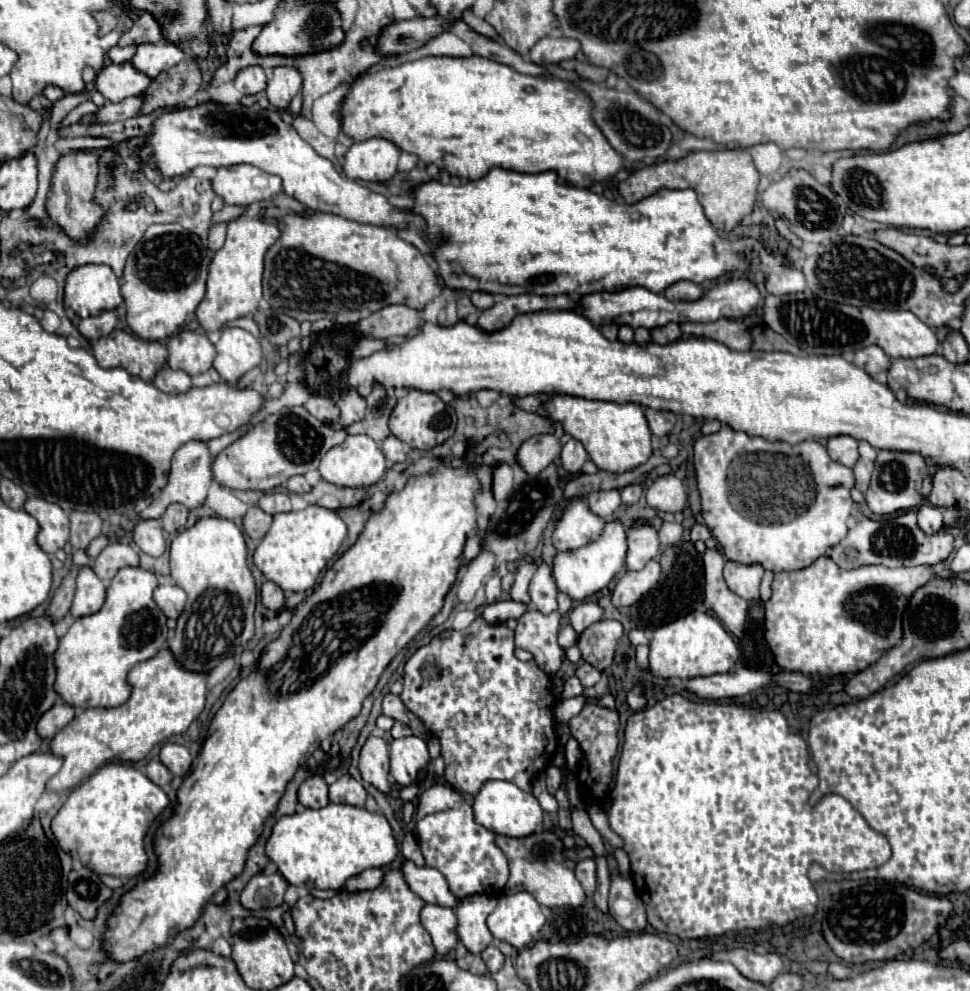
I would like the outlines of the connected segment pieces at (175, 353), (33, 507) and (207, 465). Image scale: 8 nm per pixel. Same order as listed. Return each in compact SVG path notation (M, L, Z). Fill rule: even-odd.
M181 331L173 335L167 343L167 351L167 365L171 369L185 371L191 377L205 373L215 359L215 345L207 339L205 333L197 331Z
M27 499L23 507L29 515L33 515L39 523L39 533L37 533L37 545L45 553L55 553L61 549L67 539L69 539L69 519L67 513L45 499Z
M189 441L189 443L185 443L185 445L173 455L167 485L155 495L153 503L139 513L139 517L141 517L141 519L161 517L171 503L181 503L181 505L185 505L185 507L189 507L189 509L203 505L203 501L205 501L205 497L207 497L207 489L209 489L209 485L213 483L213 477L211 477L211 461L213 461L213 459L211 459L211 453L209 453L209 447L207 447L205 441Z

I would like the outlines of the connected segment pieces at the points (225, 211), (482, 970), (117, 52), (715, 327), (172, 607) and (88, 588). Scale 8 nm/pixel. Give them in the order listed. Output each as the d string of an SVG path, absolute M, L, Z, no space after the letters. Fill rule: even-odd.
M225 205L219 213L213 213L213 217L211 217L211 225L227 223L229 219L237 217L237 213L241 213L241 209L245 209L245 207L239 207L239 205Z
M467 953L463 959L457 959L457 965L461 965L461 969L471 971L471 973L475 973L475 975L485 975L485 973L487 973L487 965L483 963L481 955Z
M129 45L129 47L111 47L107 51L107 59L111 59L113 63L125 63L125 61L131 61L135 53L135 45Z
M717 319L713 323L685 323L681 325L685 335L695 335L695 337L707 337L713 341L719 341L727 345L733 351L747 351L751 347L749 333L745 325L737 319Z
M161 585L155 589L153 599L157 601L157 605L163 609L163 613L167 617L177 619L181 615L181 611L185 609L187 593L177 585Z
M83 567L77 577L77 591L75 591L69 615L73 619L93 615L101 609L103 601L105 601L103 581L91 571L91 567Z

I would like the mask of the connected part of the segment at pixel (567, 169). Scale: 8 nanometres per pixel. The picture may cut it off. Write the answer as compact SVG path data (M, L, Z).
M423 57L423 59L415 59L415 61L407 61L389 69L381 69L377 73L371 75L359 75L347 89L343 105L341 105L341 131L351 137L353 141L367 141L371 137L381 137L387 139L391 143L395 143L401 151L407 151L411 155L417 155L425 165L433 163L439 169L445 169L451 177L459 177L459 179L481 179L489 169L493 167L501 167L507 171L517 171L517 173L543 173L543 171L557 171L565 183L571 183L575 187L591 187L593 183L607 183L609 179L613 179L613 175L621 169L621 155L605 141L605 137L601 137L601 131L593 125L593 119L589 117L589 109L591 109L591 101L589 97L575 87L571 81L561 81L557 77L531 77L531 75L521 75L517 71L513 71L507 65L501 65L497 61L485 59L485 57L465 57L465 59L457 59L457 57Z

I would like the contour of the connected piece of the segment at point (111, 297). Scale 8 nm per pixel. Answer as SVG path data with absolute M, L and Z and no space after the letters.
M83 265L65 281L65 305L79 317L113 311L123 303L119 279L107 265Z

